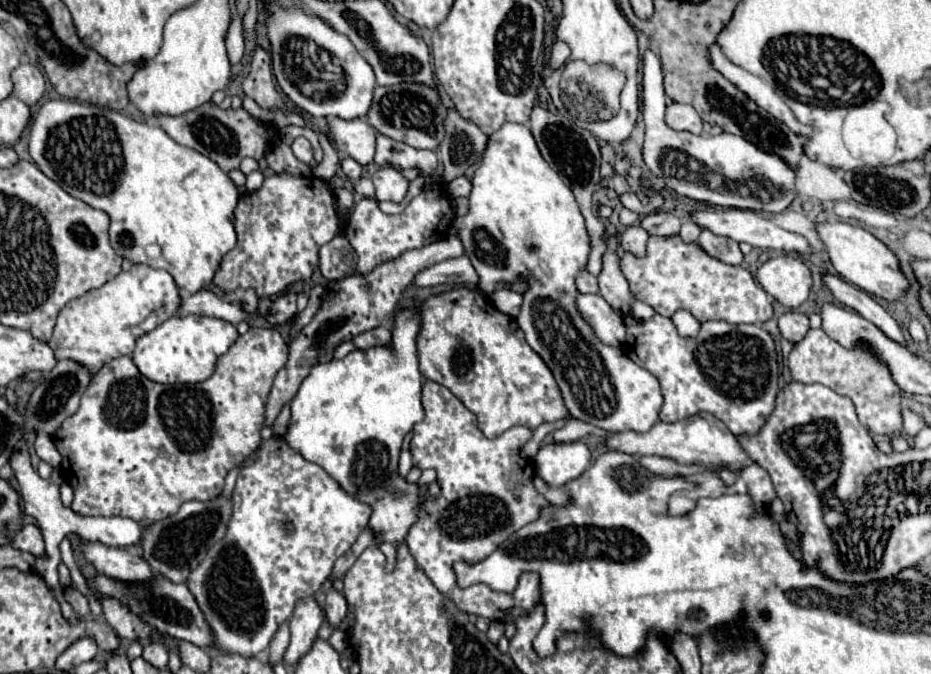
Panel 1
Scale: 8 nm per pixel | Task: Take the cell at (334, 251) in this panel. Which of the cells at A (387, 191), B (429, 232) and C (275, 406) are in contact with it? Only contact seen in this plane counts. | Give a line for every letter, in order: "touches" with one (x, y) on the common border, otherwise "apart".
A: apart
B: touches (352, 247)
C: touches (343, 277)

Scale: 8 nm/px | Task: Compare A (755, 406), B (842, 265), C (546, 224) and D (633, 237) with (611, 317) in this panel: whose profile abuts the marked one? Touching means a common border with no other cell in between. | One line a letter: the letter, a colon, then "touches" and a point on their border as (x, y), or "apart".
A: touches (627, 330)
B: apart
C: touches (593, 327)
D: apart

